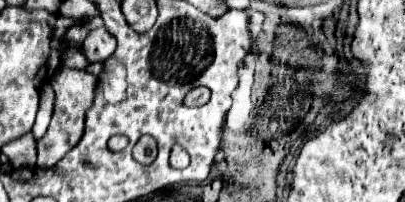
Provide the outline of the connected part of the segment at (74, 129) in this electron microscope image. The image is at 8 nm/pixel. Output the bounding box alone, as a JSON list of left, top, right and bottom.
[37,67,97,167]

